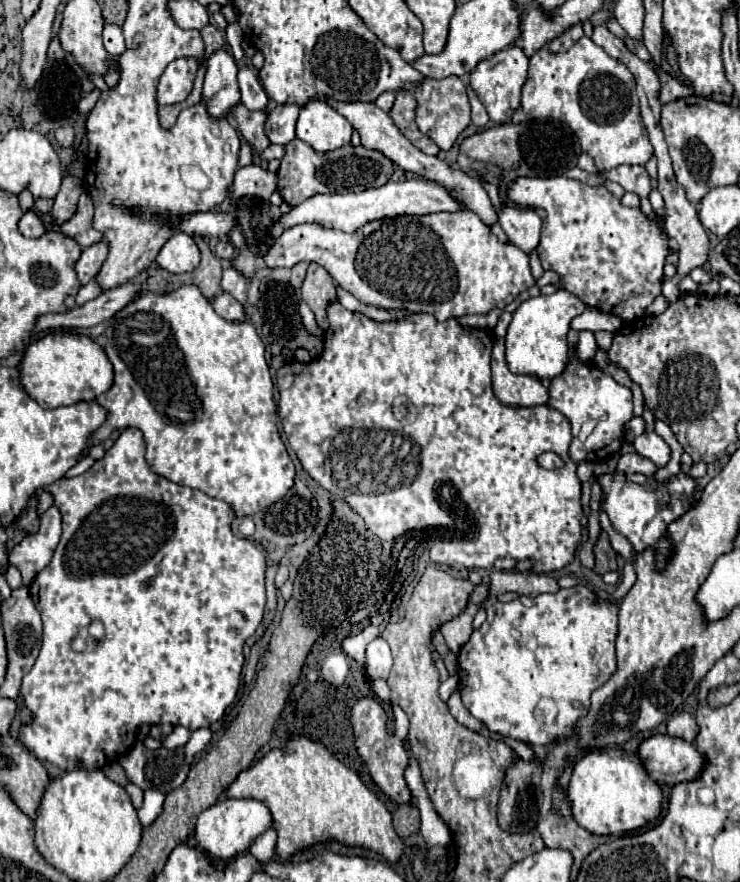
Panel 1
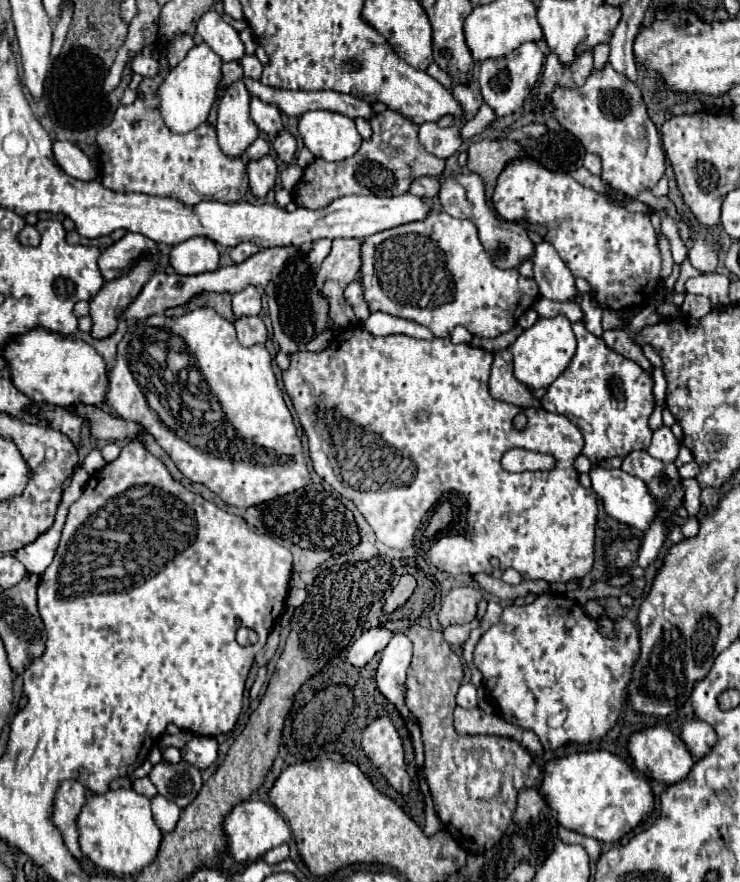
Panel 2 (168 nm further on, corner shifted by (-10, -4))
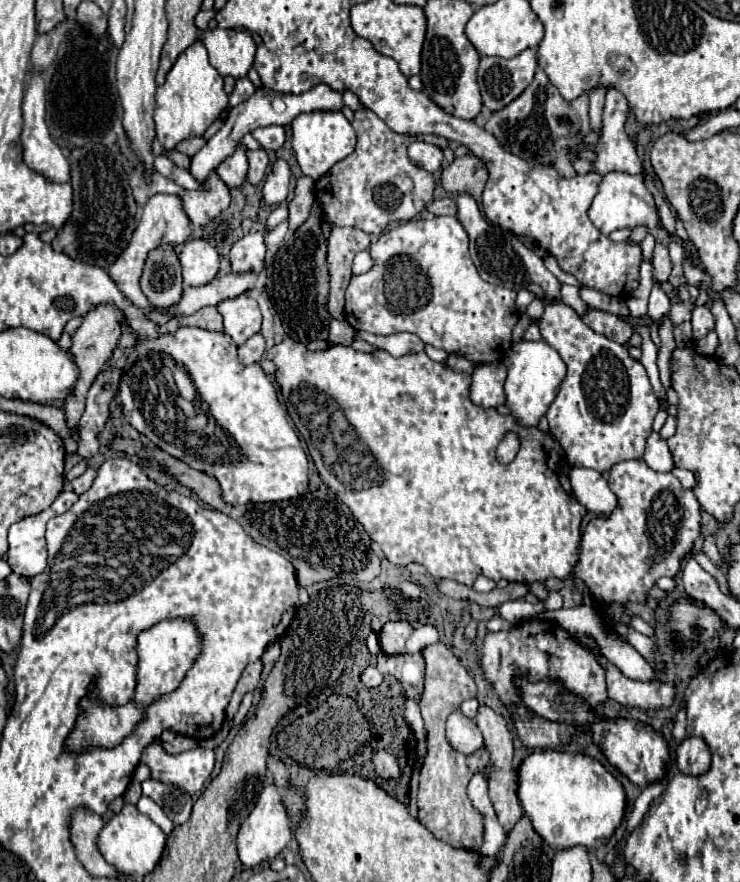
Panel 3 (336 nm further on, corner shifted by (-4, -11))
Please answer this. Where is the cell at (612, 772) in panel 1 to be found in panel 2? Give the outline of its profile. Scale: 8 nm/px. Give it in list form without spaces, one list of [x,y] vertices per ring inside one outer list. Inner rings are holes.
[[[605,750],[575,752],[565,758],[549,760],[543,766],[539,790],[563,828],[601,842],[617,842],[623,834],[645,822],[653,810],[649,782],[635,774],[619,756]]]

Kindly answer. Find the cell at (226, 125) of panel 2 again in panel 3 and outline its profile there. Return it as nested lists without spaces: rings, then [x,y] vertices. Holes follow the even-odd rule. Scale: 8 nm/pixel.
[[[239,143],[235,153],[227,157],[223,163],[219,163],[217,167],[217,175],[227,183],[229,189],[239,187],[245,181],[245,175],[247,175],[247,155],[245,153],[247,149]]]

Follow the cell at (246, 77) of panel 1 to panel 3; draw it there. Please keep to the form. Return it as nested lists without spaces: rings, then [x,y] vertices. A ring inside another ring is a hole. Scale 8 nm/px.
[[[267,125],[267,127],[257,127],[251,133],[259,145],[267,151],[277,151],[285,143],[285,129],[279,125]]]

